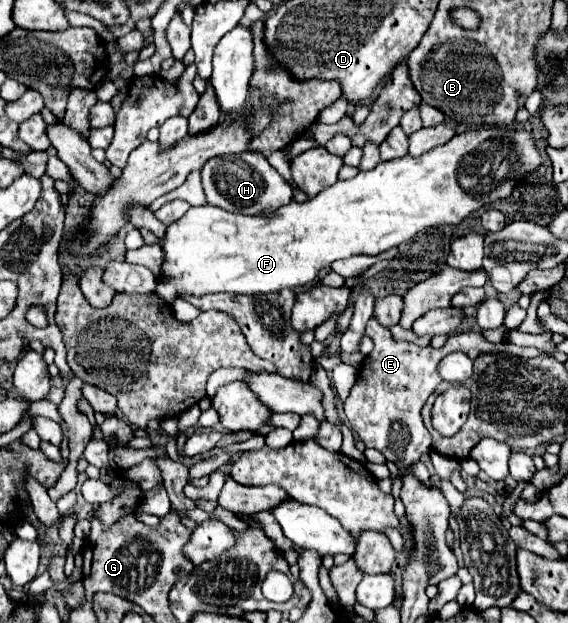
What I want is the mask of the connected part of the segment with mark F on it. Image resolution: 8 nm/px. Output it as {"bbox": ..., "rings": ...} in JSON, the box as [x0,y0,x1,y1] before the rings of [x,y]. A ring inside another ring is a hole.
{"bbox":[156,128,540,304],"rings":[[[482,128],[456,134],[450,142],[432,148],[420,158],[406,154],[396,160],[380,162],[374,170],[358,172],[358,176],[352,180],[338,180],[334,186],[324,188],[318,196],[306,202],[292,200],[270,214],[230,214],[210,204],[202,208],[190,208],[180,220],[166,228],[166,236],[162,238],[164,262],[156,280],[156,294],[166,300],[166,304],[172,304],[180,296],[206,296],[214,292],[270,294],[284,288],[306,288],[318,278],[320,270],[328,268],[334,260],[350,258],[354,254],[380,254],[400,246],[424,228],[458,224],[470,212],[510,196],[514,184],[540,162],[540,154],[536,152],[534,140],[528,132],[512,128]],[[466,156],[468,176],[464,176],[466,184],[462,186],[458,184],[458,168]]]}

